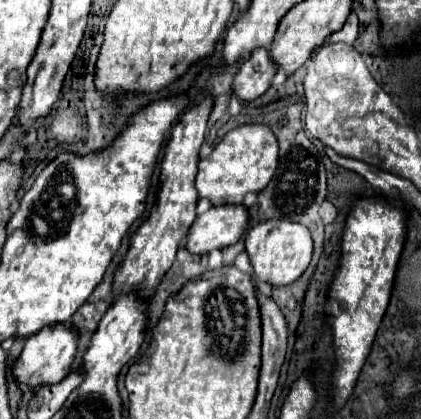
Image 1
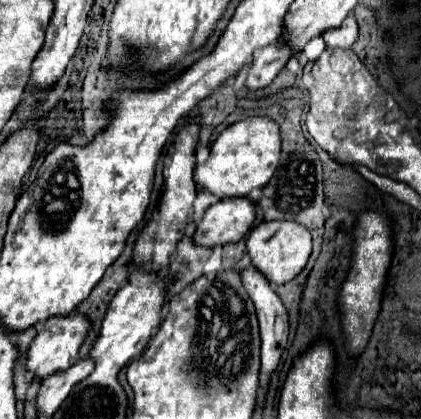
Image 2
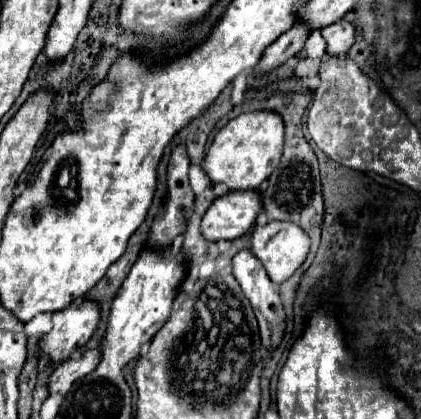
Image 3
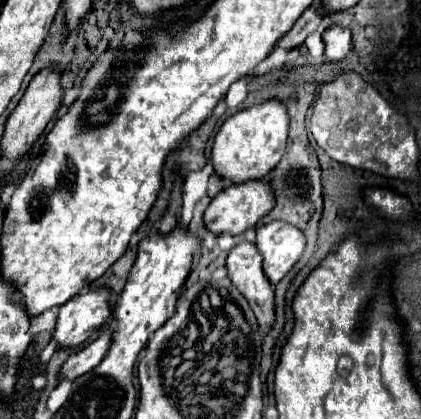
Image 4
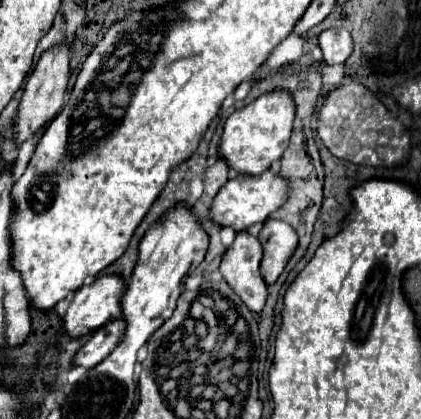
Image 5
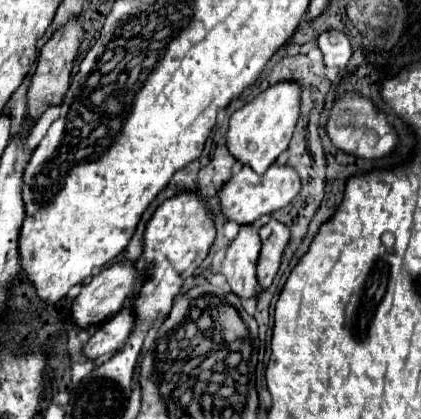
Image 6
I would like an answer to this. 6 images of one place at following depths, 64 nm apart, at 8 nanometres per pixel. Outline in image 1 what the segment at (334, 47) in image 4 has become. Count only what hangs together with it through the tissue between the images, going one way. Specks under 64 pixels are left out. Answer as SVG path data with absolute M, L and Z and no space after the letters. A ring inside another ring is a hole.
M350 12L346 24L342 30L334 32L332 36L328 36L328 42L334 44L334 42L344 42L344 44L354 44L354 40L358 38L358 18L354 12Z

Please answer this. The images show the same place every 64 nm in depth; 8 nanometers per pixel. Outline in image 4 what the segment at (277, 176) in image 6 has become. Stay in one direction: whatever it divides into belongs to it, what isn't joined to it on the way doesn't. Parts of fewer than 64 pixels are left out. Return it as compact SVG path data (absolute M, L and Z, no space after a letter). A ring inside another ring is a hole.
M246 180L244 184L230 184L228 188L224 188L206 208L204 222L216 234L230 232L238 236L246 228L256 226L270 210L272 210L272 184L264 180Z

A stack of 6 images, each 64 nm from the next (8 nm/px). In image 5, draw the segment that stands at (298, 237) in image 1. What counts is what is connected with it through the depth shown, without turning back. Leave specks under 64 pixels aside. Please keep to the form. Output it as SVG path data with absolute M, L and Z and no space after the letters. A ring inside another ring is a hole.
M268 218L258 234L258 240L262 242L264 256L260 262L260 274L264 276L264 282L272 286L280 272L284 270L286 262L290 260L292 252L296 250L296 232L292 226L284 224L282 220Z

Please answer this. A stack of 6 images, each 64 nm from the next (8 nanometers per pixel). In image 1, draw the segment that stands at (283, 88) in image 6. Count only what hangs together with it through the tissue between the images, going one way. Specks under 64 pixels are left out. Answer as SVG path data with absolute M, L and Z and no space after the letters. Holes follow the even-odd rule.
M242 124L230 130L218 146L212 150L206 162L198 164L196 190L202 198L208 198L214 206L242 204L248 192L260 192L272 180L278 164L276 136L266 124Z

